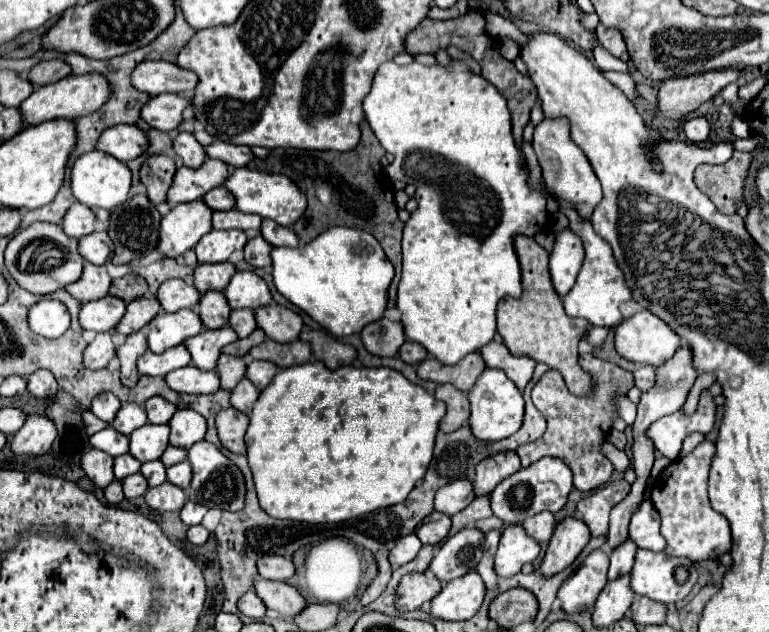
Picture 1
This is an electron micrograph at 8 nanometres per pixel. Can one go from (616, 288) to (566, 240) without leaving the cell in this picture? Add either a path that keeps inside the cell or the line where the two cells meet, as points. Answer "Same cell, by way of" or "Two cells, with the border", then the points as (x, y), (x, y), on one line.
Two cells, with the border (562, 297), (574, 287), (578, 272), (585, 258), (582, 239), (570, 226)

